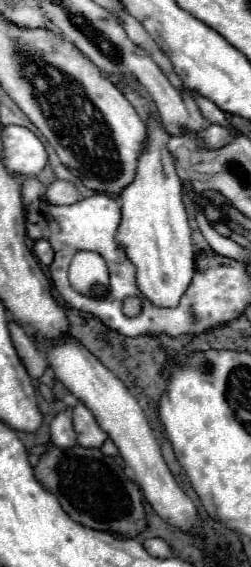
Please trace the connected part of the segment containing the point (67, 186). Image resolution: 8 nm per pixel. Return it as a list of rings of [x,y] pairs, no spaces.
[[[57,179],[47,189],[47,199],[51,203],[55,203],[55,205],[71,205],[71,203],[75,203],[75,201],[81,199],[81,193],[77,191],[77,187],[71,181]]]

